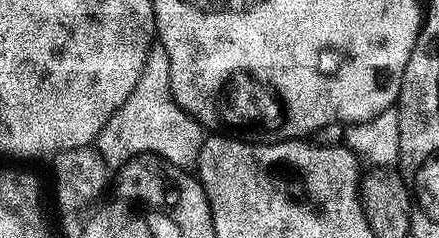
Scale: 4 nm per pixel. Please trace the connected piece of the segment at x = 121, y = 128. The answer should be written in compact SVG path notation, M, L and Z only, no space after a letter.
M156 42L151 46L144 62L144 74L140 74L136 90L128 94L124 106L120 106L120 110L116 110L112 118L108 118L104 130L100 130L98 135L96 147L107 168L121 169L122 165L147 154L182 168L190 168L197 163L204 129L175 102L171 82L172 70L168 66L168 50L164 50L164 46Z

